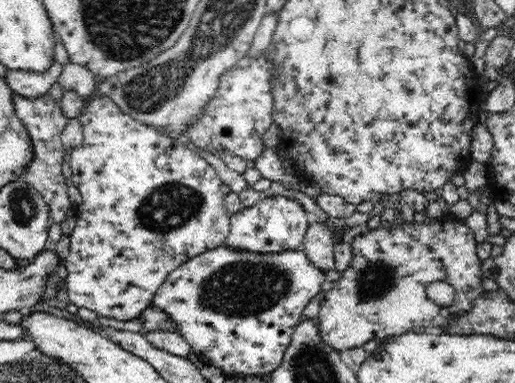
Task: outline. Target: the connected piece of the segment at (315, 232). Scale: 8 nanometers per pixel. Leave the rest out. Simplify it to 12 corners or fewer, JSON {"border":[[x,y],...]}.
{"border":[[312,223],[301,248],[315,268],[335,270],[334,233]]}

